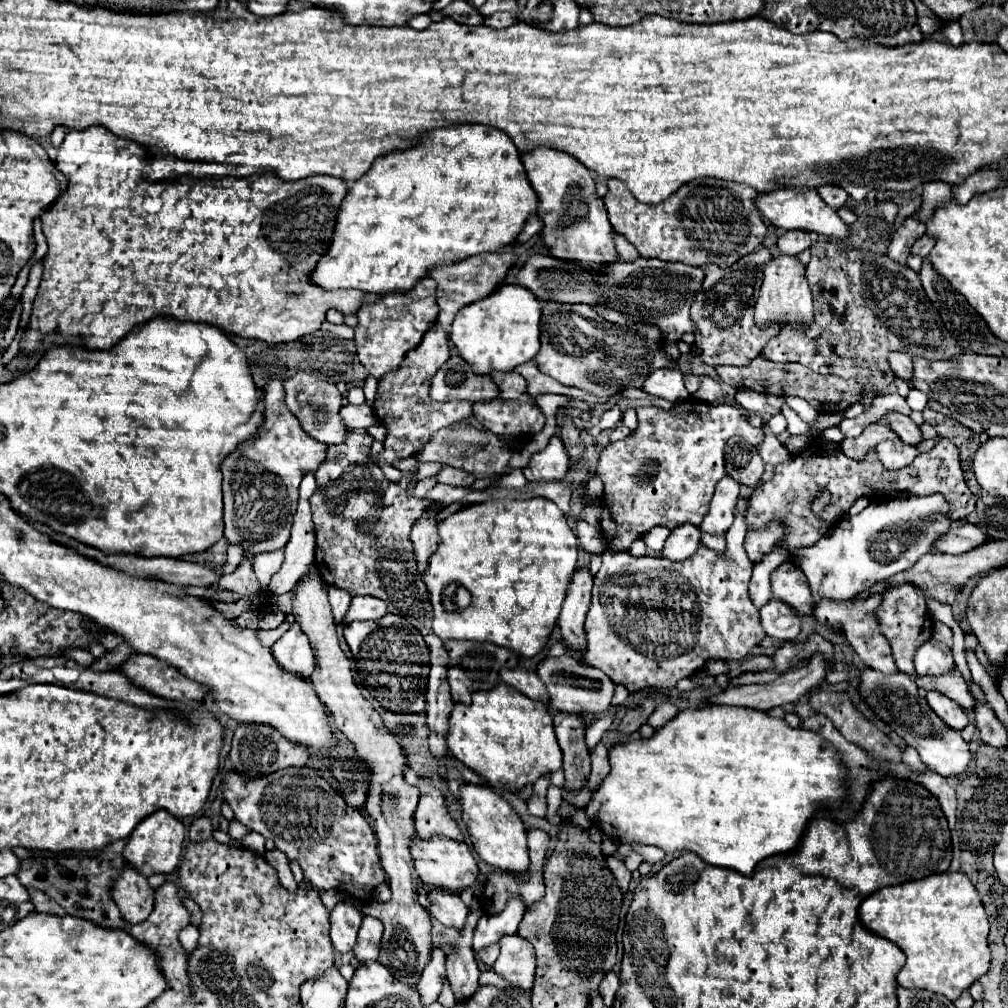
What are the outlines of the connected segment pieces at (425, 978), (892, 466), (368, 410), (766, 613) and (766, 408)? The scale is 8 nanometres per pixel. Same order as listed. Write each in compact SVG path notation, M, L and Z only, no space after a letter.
M437 946L431 950L431 960L427 962L421 978L419 978L419 996L425 1006L437 1000L441 988L443 988L443 974L445 974L445 952Z
M883 440L877 444L877 454L887 470L901 470L909 466L919 452L913 446L905 446L901 440Z
M347 404L347 406L343 406L341 416L345 418L345 424L347 424L351 430L369 428L369 426L375 424L375 420L377 420L375 414L373 414L373 408L367 406L367 404L361 404L361 406Z
M773 598L761 610L761 626L775 640L795 640L801 630L801 618L785 602Z
M739 390L739 392L735 394L735 400L737 400L737 404L739 404L741 408L751 410L751 412L755 412L755 414L769 414L772 416L780 411L767 404L765 394L759 394L759 392L753 392L753 390Z

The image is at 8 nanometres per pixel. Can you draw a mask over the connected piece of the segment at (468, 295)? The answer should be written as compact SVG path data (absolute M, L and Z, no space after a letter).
M483 252L477 256L471 256L459 264L453 266L441 266L439 270L431 272L429 276L435 278L437 282L437 304L439 304L439 318L437 322L445 328L445 332L451 330L451 322L455 314L467 306L473 304L481 298L491 296L505 280L507 270L517 262L517 256L513 252Z

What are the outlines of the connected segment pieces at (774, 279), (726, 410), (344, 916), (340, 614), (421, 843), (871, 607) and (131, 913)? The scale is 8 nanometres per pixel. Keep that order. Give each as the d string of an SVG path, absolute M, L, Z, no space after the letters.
M779 254L765 266L765 278L761 286L761 296L755 304L755 324L759 328L777 324L783 326L795 326L805 328L813 322L813 304L811 304L811 290L805 282L805 266L793 258Z
M687 400L677 404L673 410L661 410L657 406L637 408L637 430L631 432L629 438L611 442L599 458L599 466L595 474L603 480L603 502L601 506L609 510L609 514L601 514L601 530L607 538L607 546L615 552L627 552L631 542L641 538L653 526L667 526L669 530L681 524L699 526L705 514L709 512L709 502L715 490L715 484L723 478L723 452L725 444L731 436L741 436L749 444L759 446L763 442L761 428L753 428L743 416L741 408L727 404L703 404L697 400Z
M339 902L331 914L329 914L329 922L331 922L331 942L335 946L335 950L339 950L341 954L351 952L351 948L355 946L357 940L357 930L361 924L361 912L349 904L349 902Z
M331 586L329 588L329 602L331 602L331 608L333 608L335 624L343 624L345 614L347 614L349 604L351 604L351 594L345 592L345 590L337 590L335 586Z
M415 836L411 842L411 856L413 856L421 882L431 888L445 888L445 890L459 892L459 890L471 886L479 876L479 868L471 854L471 848L463 842L455 842L445 836L431 836L427 840Z
M871 596L867 600L849 600L849 602L821 602L821 606L817 606L817 614L815 618L821 622L821 624L841 624L843 630L845 630L845 636L847 636L847 642L853 646L853 650L857 652L857 656L873 670L879 670L883 674L893 674L897 672L897 666L895 666L895 660L891 656L891 646L887 642L887 638L883 636L879 624L877 624L877 618L875 618L875 612L881 604L881 596Z
M125 866L121 878L117 878L113 886L113 900L117 902L121 916L129 924L139 924L149 918L155 906L155 890L147 884L147 878L141 874L133 874L129 866Z

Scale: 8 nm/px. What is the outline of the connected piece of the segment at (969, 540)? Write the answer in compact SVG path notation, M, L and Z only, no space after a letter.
M953 524L947 534L937 538L933 548L943 554L963 554L985 540L985 534L975 524Z

